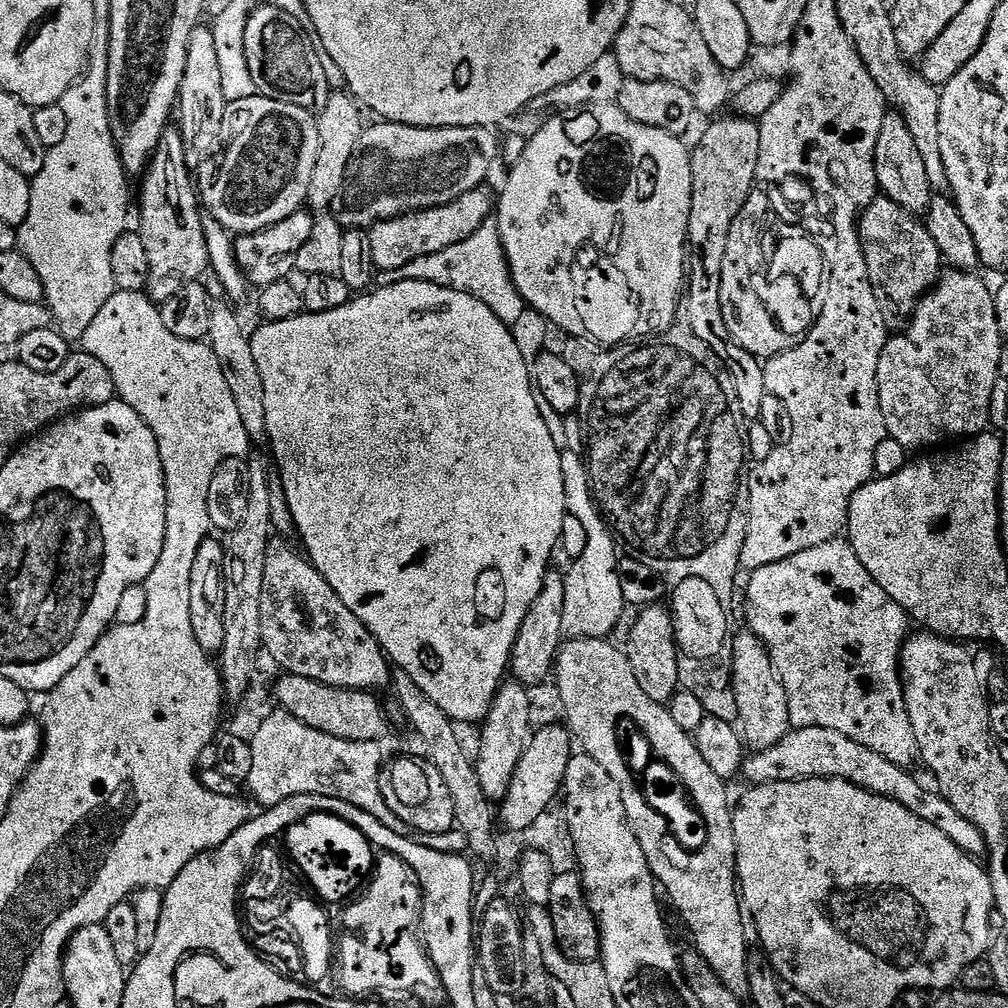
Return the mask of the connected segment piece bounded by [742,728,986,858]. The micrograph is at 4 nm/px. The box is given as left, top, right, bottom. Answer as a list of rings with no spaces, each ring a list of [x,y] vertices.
[[[798,728],[789,730],[778,743],[769,748],[753,751],[743,762],[742,776],[749,781],[749,785],[777,784],[787,780],[845,780],[865,788],[868,792],[875,792],[888,800],[898,802],[910,810],[918,818],[930,822],[954,846],[967,852],[973,858],[980,858],[986,852],[986,836],[983,831],[975,828],[973,821],[965,813],[959,812],[953,804],[941,796],[939,791],[923,788],[912,777],[913,773],[907,768],[900,768],[894,762],[882,758],[882,754],[874,754],[866,746],[846,738],[846,734],[838,734],[838,730],[829,728]]]

